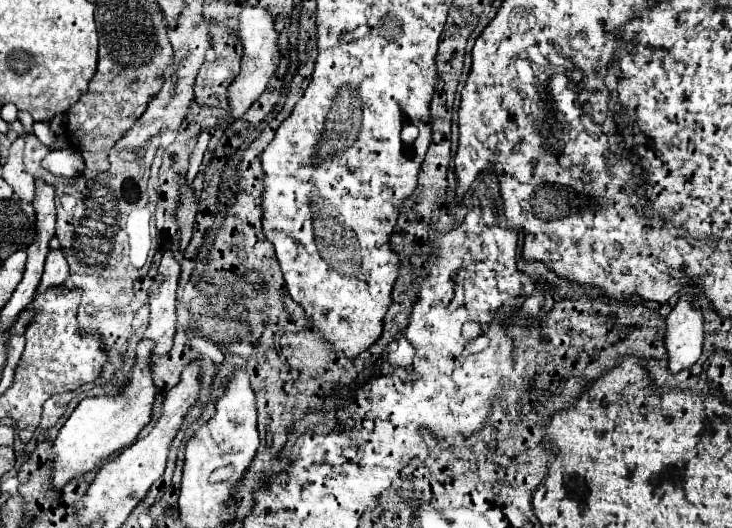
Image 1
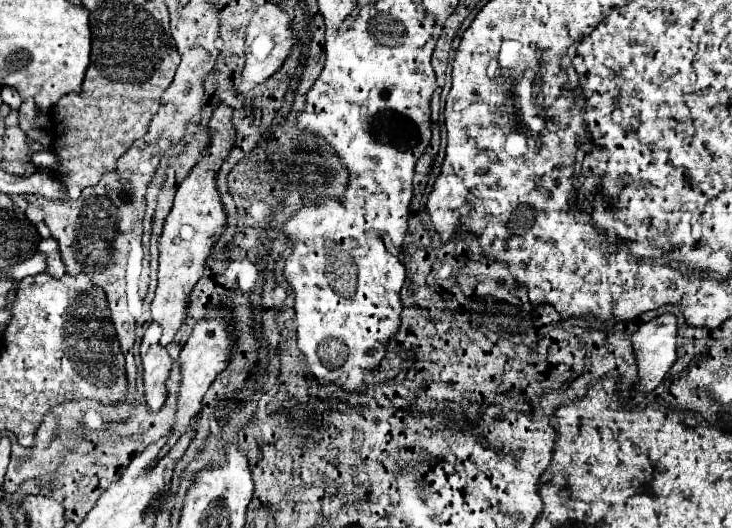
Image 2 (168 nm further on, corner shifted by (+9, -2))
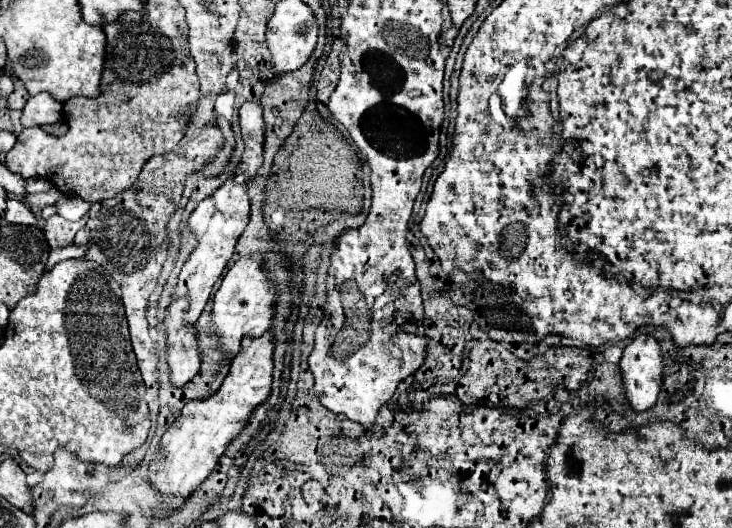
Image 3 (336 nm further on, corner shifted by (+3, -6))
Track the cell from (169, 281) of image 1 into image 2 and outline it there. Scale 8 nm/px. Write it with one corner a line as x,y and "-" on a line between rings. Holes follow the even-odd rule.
219,105
213,111
211,119
207,123
209,143
203,147
197,165
187,173
187,177
177,187
175,203
163,225
163,235
159,239
159,271
157,271
159,283
155,289
155,299
151,303
151,317
153,317
153,321
157,321
163,327
163,335
159,341
161,347
165,347
173,341
173,337
185,317
189,291
193,289
197,279
203,275
209,251
225,227
225,213
223,213
223,205
221,205
221,199
217,193
215,175
235,141
231,113
233,113
233,109
227,105

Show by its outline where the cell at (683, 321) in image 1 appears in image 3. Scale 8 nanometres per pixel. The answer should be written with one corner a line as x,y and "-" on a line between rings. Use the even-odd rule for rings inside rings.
639,335
625,349
619,361
625,397
633,411
647,411
661,391
663,357
655,337

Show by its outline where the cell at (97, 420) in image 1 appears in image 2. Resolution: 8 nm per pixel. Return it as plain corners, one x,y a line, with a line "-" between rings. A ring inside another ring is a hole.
151,323
141,341
141,361
143,361
143,399
151,413
157,413
165,403
165,379
169,377
171,357
159,347
161,327

